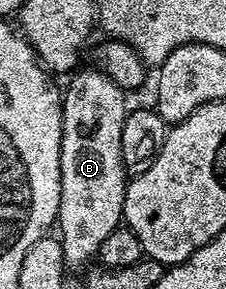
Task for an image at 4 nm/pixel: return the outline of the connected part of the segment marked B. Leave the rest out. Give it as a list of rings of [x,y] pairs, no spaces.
[[[93,67],[85,68],[79,68],[69,78],[71,81],[66,89],[64,85],[62,93],[62,186],[56,233],[62,243],[64,263],[70,271],[89,266],[97,258],[100,243],[123,224],[124,195],[128,184],[120,151],[120,135],[124,135],[124,119],[128,112],[127,94],[106,73]]]

